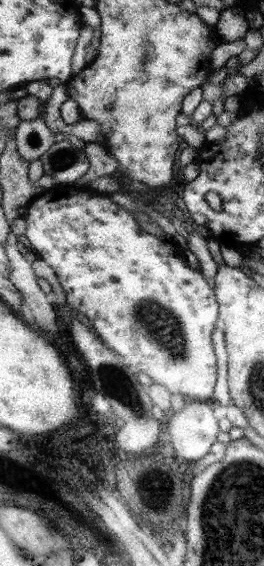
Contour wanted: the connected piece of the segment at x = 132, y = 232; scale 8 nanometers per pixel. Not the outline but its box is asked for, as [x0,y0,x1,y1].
[24,186,218,402]

